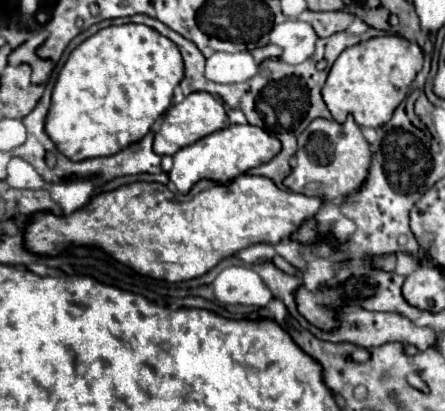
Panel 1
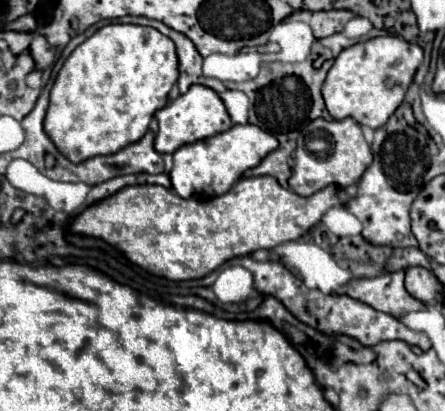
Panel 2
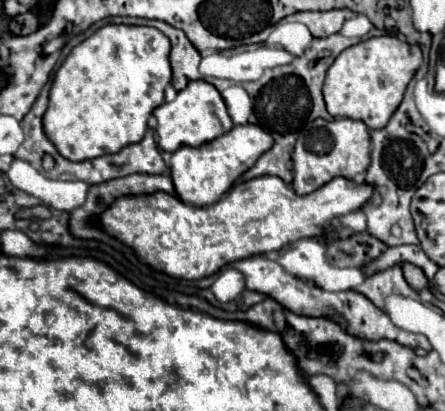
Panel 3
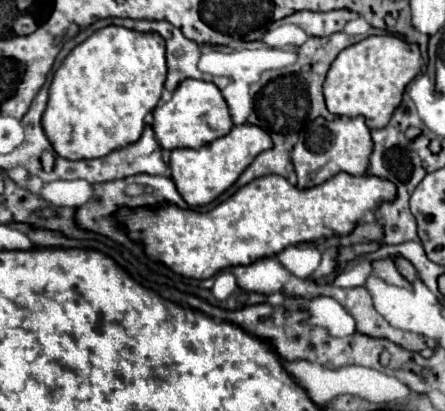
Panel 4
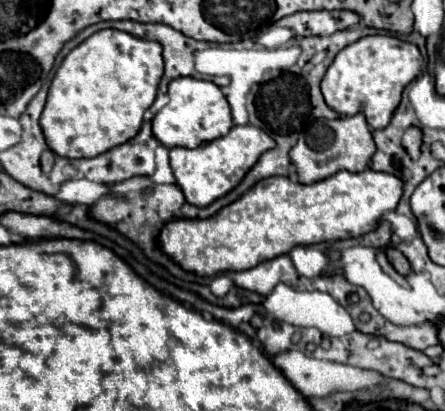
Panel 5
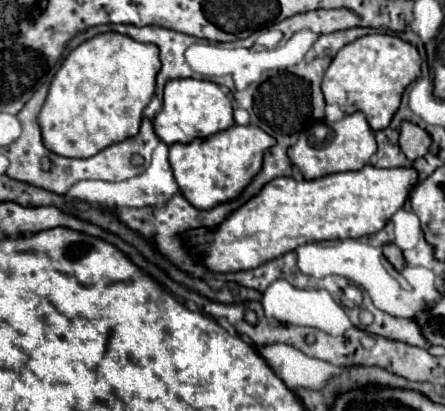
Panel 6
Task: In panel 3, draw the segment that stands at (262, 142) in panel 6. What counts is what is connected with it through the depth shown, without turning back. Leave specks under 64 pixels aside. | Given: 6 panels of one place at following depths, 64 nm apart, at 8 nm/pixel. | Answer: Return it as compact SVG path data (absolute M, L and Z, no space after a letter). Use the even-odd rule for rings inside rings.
M242 124L234 126L230 132L198 146L182 146L172 154L170 160L170 176L180 200L192 206L208 206L214 204L248 168L256 164L256 160L270 150L274 138L264 132L260 126Z

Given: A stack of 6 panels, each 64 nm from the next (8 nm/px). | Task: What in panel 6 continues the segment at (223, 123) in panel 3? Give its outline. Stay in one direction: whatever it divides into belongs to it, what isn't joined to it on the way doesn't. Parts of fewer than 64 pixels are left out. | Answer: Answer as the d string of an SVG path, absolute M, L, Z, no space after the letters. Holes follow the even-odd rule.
M178 78L166 84L164 108L154 118L154 132L164 144L188 144L196 138L210 138L222 130L228 130L230 126L234 126L232 104L218 84L194 78Z

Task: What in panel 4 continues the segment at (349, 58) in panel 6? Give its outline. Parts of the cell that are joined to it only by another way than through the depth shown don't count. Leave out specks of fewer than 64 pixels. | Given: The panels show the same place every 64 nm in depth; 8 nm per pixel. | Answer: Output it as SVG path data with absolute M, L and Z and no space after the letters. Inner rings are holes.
M384 34L384 36L368 36L364 40L360 40L354 46L344 48L336 60L332 62L326 80L324 80L324 98L326 98L326 106L332 114L336 116L348 116L348 118L356 118L358 114L366 118L368 128L384 128L390 120L390 116L394 114L394 110L398 108L404 88L406 84L420 72L422 68L422 56L418 46L410 46L406 40L392 36L392 34Z

